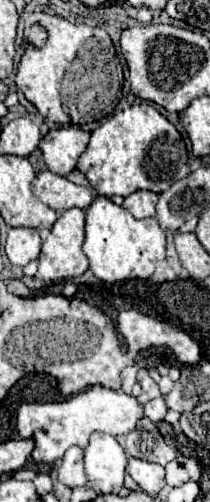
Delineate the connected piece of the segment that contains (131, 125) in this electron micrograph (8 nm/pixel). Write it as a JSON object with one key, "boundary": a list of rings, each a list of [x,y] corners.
{"boundary":[[[149,103],[119,111],[107,123],[97,127],[91,133],[89,147],[81,155],[77,169],[103,197],[127,197],[141,189],[163,193],[191,171],[181,133]]]}

